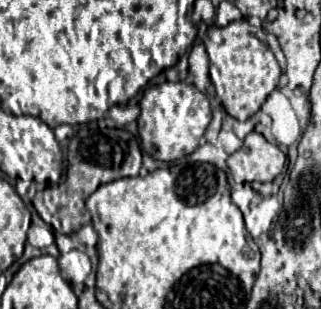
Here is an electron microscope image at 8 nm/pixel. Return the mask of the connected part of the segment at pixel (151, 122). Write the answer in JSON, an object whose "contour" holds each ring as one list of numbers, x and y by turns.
{"contour":[[164,81,146,89,144,97,140,99,140,109,142,113,138,117,138,133,142,149,160,161,176,161,190,155,198,147,198,141,212,119,206,95,184,81]]}

